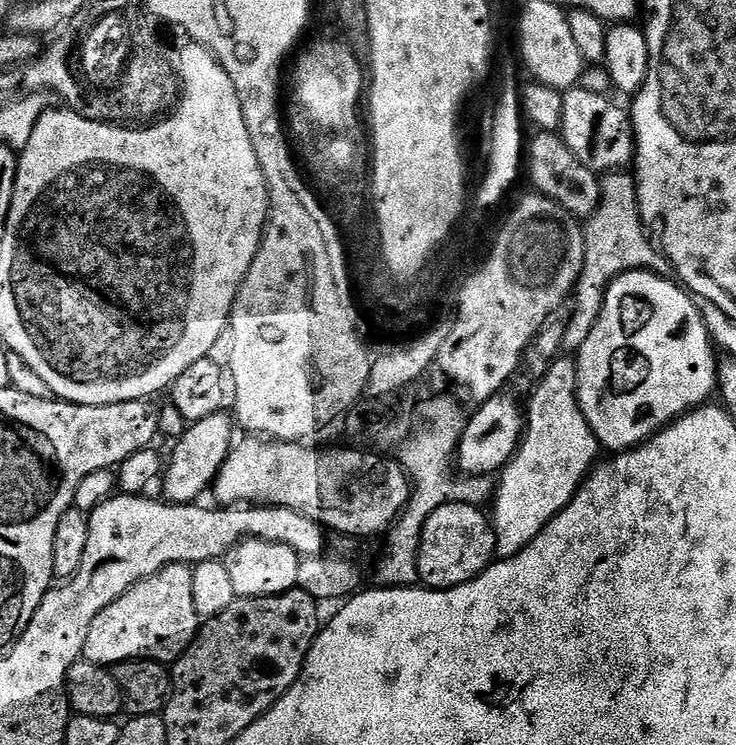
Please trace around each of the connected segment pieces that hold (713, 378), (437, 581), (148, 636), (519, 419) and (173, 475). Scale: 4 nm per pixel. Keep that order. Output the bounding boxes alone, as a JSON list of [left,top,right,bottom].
[[574,270,718,453],[416,503,496,590],[83,564,202,666],[454,392,526,476],[162,410,234,504]]

